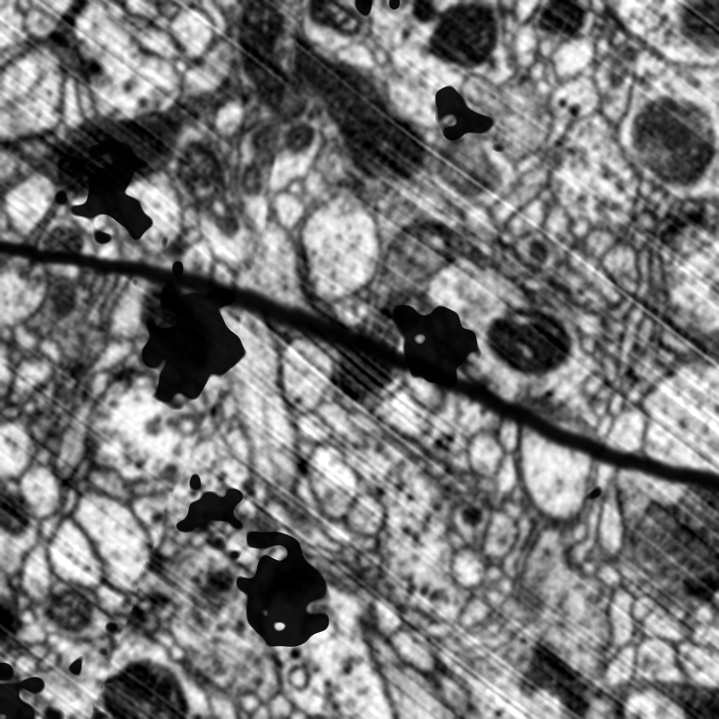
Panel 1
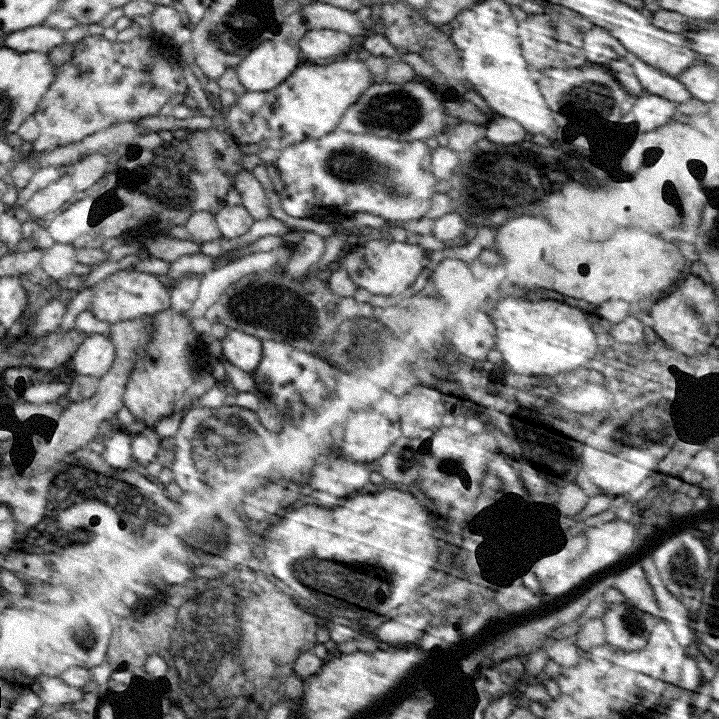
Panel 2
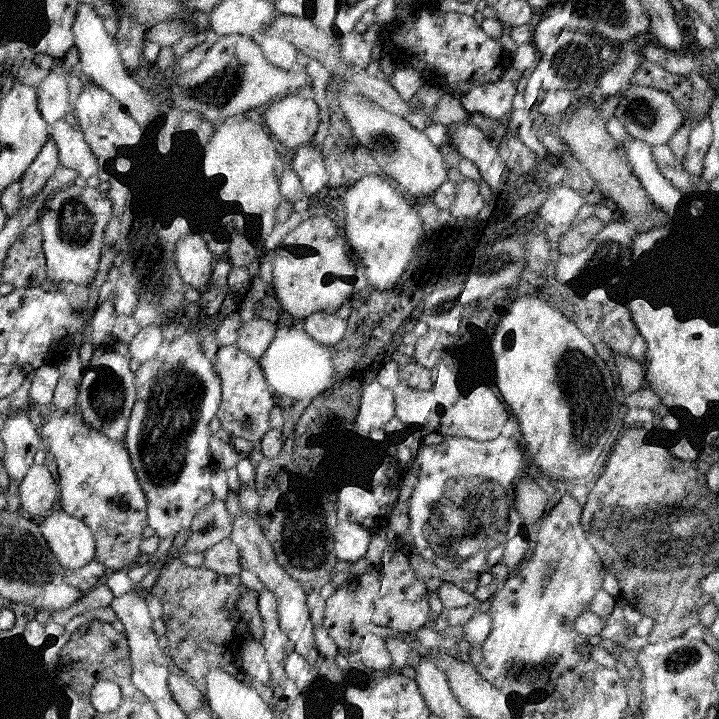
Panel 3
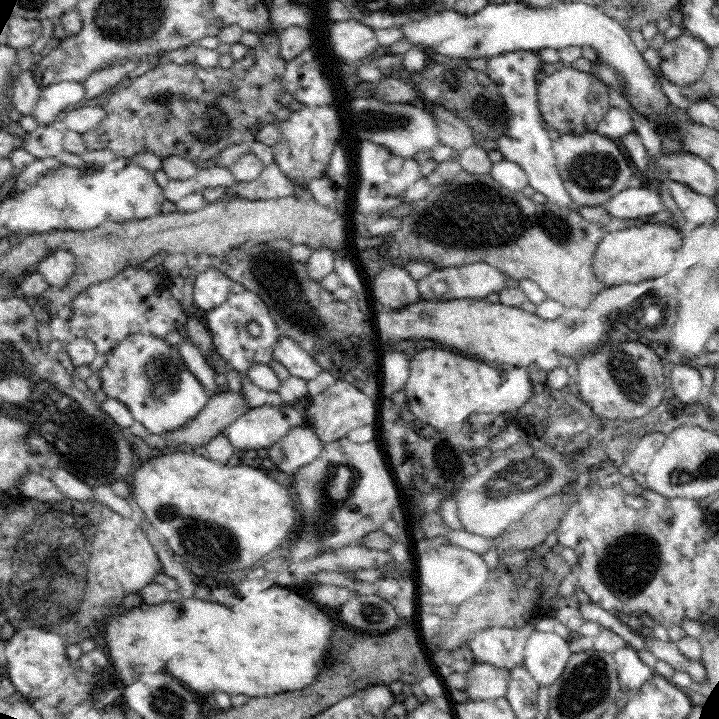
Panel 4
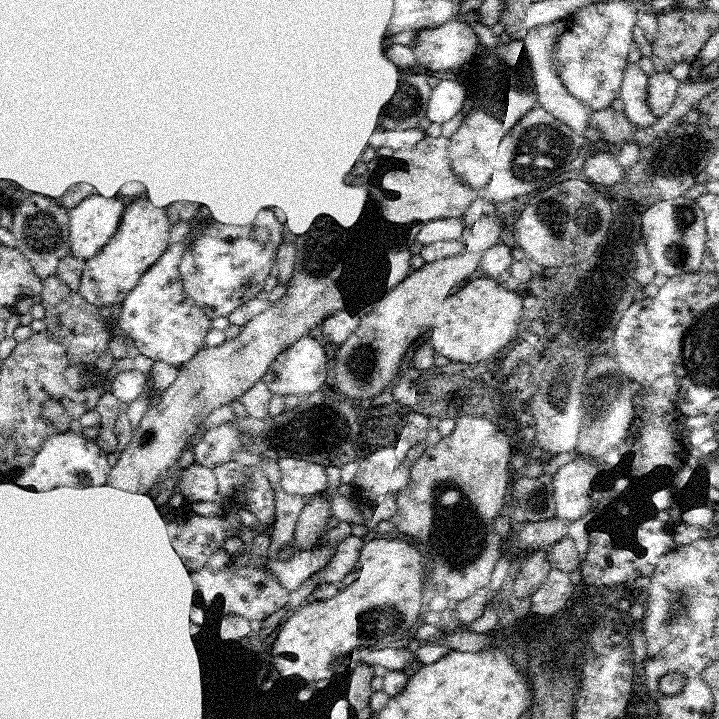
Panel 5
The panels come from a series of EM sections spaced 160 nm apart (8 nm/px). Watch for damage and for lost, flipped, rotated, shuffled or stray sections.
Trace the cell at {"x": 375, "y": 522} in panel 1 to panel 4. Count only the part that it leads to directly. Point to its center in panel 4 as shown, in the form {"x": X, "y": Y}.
{"x": 210, "y": 288}

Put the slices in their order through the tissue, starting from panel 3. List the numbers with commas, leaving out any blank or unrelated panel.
3, 2, 4, 5, 1

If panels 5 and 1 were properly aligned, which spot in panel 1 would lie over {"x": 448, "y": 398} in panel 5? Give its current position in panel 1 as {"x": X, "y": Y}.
{"x": 400, "y": 297}

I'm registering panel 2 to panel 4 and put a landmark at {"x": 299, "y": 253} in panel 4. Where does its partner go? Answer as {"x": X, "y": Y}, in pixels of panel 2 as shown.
{"x": 306, "y": 290}

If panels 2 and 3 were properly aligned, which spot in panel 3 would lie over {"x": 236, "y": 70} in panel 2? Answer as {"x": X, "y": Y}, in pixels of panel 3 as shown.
{"x": 77, "y": 575}

